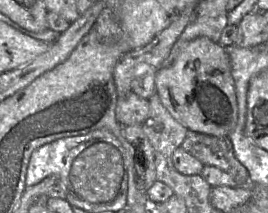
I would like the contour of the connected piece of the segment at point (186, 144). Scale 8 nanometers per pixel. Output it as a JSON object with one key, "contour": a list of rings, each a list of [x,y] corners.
{"contour":[[[188,130],[181,147],[203,165],[228,173],[237,186],[250,186],[248,170],[236,159],[229,136],[213,136]]]}

